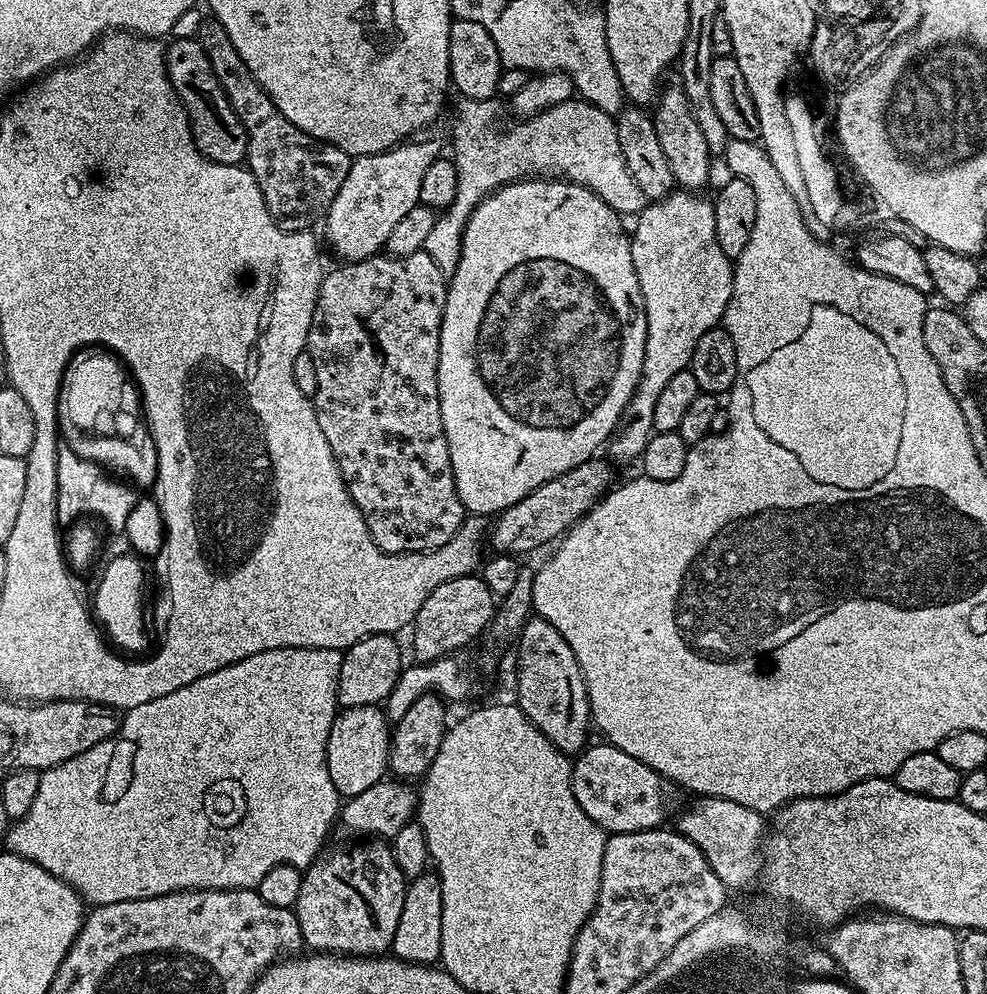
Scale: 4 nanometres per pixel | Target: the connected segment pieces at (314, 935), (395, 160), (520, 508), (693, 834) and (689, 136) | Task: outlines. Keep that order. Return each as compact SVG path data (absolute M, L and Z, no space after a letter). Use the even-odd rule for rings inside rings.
M380 838L356 843L360 844L313 860L304 872L294 911L305 945L317 953L379 956L392 947L409 881L394 858L391 843ZM376 935L380 940L372 940Z
M419 140L395 144L385 152L353 159L342 190L338 190L322 220L324 236L333 254L341 256L341 261L365 260L377 255L387 245L398 221L420 203L422 178L430 162L434 162L441 152L438 141Z
M600 459L587 460L574 470L566 470L566 474L558 474L558 478L550 478L550 482L542 482L538 490L526 494L526 498L499 513L495 517L496 525L490 528L490 544L492 540L496 547L493 549L500 554L521 554L559 541L613 487L612 468Z
M701 796L677 818L675 831L685 836L710 862L714 874L729 890L748 888L762 876L762 849L766 843L766 820L750 806L738 806L717 796Z
M678 82L666 84L659 89L650 112L654 130L658 130L658 142L666 153L666 162L670 162L676 184L684 190L703 189L700 187L707 182L708 175L712 172L714 154L706 146L706 137L698 126L698 118L694 118L694 110L690 98L686 98L686 90Z

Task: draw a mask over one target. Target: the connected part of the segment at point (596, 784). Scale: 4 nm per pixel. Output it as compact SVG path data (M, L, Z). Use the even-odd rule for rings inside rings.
M607 742L589 743L575 757L572 766L572 789L578 806L582 806L588 817L608 834L661 827L665 823L664 811L668 808L664 787L665 781L654 769Z

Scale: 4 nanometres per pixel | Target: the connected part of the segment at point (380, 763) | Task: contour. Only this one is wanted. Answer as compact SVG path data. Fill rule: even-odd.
M354 706L337 711L336 720L330 726L330 738L326 746L326 766L330 770L330 782L336 791L347 798L370 790L389 771L390 721L383 707Z

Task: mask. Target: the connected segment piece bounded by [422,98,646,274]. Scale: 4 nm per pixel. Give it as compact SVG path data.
M496 98L461 99L456 108L450 152L458 170L456 197L452 205L443 209L422 249L434 258L434 266L438 266L438 270L445 274L455 272L460 261L464 228L472 211L503 184L525 178L563 178L594 190L615 212L639 214L644 211L646 201L638 182L634 182L626 166L613 117L598 110L598 106L573 98L550 106L535 116L517 119L517 124L509 128L500 128L499 102Z

